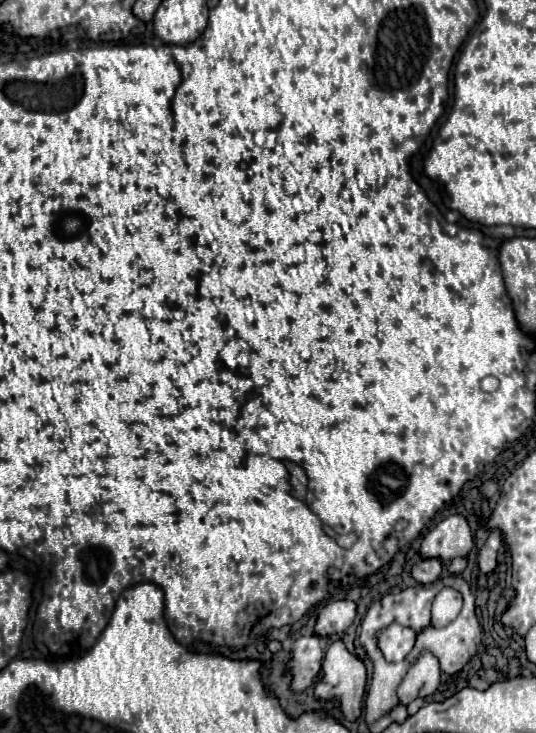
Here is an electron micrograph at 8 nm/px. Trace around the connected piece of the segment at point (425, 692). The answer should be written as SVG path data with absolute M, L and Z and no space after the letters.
M421 653L397 689L399 703L407 707L417 697L425 699L433 695L439 687L439 677L441 677L439 661L431 653Z

